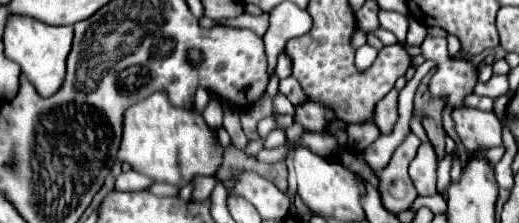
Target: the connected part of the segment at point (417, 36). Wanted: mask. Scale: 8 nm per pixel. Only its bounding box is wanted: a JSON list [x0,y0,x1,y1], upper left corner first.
[406,20,426,46]

